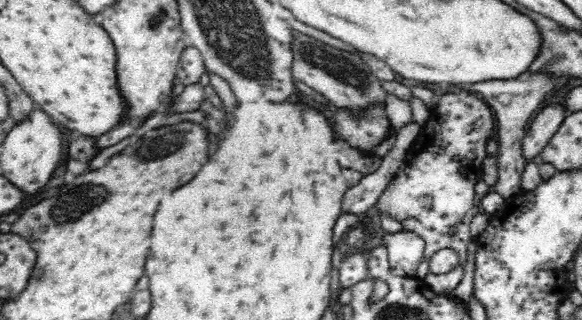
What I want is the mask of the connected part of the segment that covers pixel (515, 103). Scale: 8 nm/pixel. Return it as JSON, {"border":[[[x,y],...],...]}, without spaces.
{"border":[[[524,72],[514,79],[491,79],[482,83],[471,83],[462,85],[462,89],[480,94],[489,107],[494,109],[496,115],[495,129],[498,141],[497,171],[498,180],[492,186],[491,191],[496,192],[504,198],[517,195],[522,192],[520,177],[524,173],[527,164],[522,155],[522,140],[526,135],[526,123],[532,121],[534,111],[540,107],[544,97],[556,87],[558,80],[549,73]]]}

